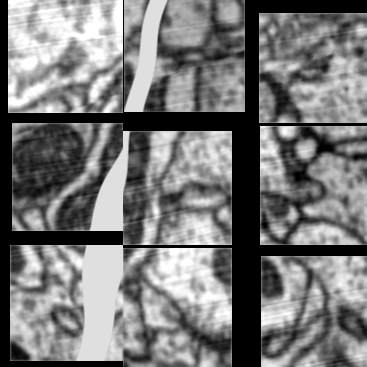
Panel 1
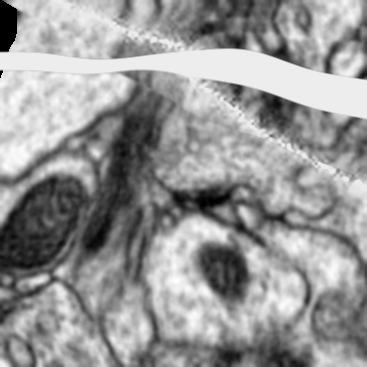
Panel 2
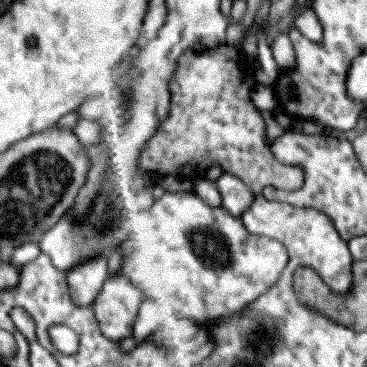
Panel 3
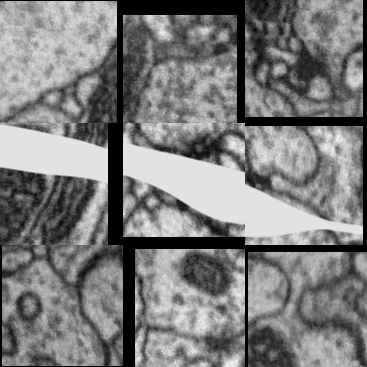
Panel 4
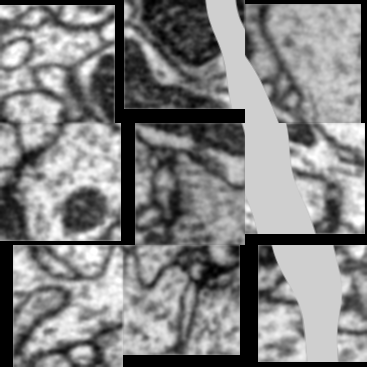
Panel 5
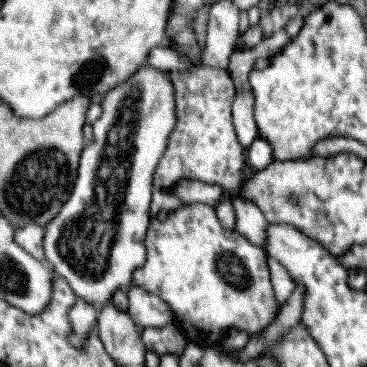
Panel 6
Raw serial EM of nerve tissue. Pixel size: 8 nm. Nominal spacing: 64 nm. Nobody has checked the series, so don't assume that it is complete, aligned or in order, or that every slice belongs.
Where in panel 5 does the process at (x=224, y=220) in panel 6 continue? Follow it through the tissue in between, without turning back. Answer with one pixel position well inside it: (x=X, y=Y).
(x=142, y=220)

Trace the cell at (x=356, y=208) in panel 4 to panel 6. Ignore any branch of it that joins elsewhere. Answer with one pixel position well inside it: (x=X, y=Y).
(x=339, y=200)

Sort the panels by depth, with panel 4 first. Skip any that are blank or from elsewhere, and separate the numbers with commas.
4, 2, 3, 5, 1, 6

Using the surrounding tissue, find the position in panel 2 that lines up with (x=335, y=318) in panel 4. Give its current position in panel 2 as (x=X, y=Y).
(x=355, y=319)

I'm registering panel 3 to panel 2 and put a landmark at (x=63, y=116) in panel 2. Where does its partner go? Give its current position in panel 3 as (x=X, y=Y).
(x=47, y=100)

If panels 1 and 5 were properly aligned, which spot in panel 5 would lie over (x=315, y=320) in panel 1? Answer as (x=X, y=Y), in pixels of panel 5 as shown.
(x=44, y=270)

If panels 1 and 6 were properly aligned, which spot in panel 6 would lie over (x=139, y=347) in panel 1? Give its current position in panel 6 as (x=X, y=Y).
(x=127, y=343)

